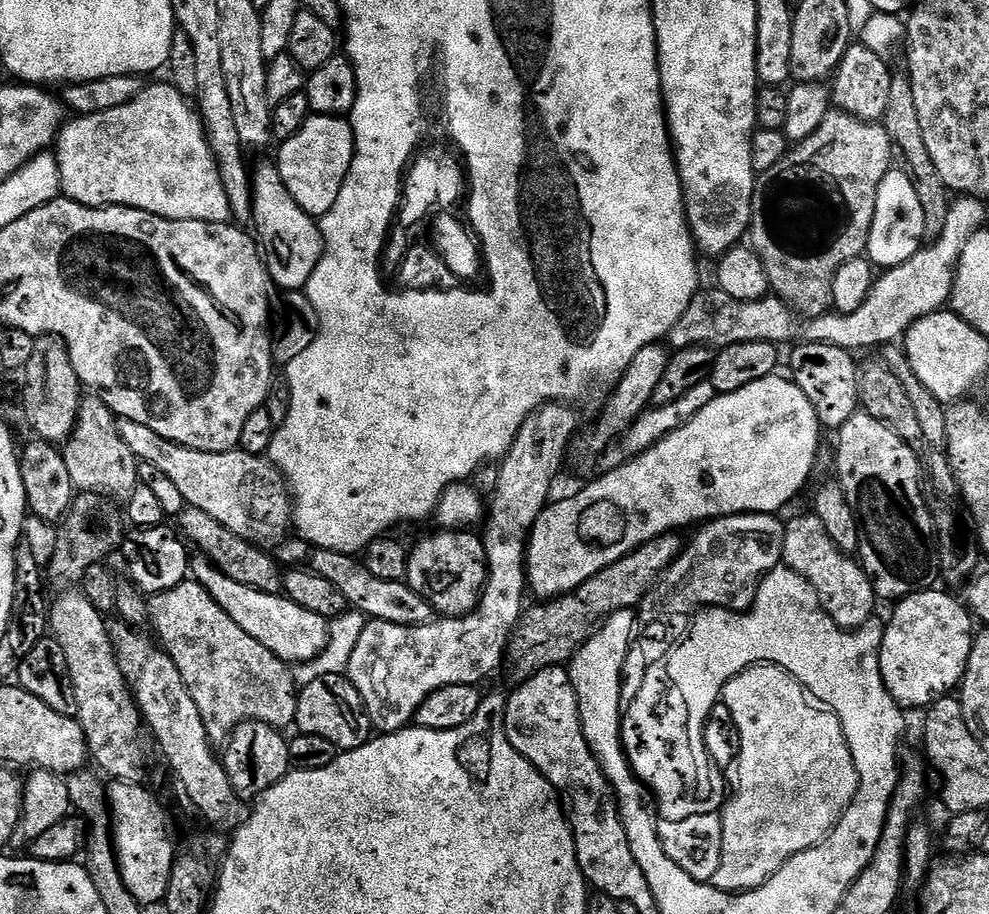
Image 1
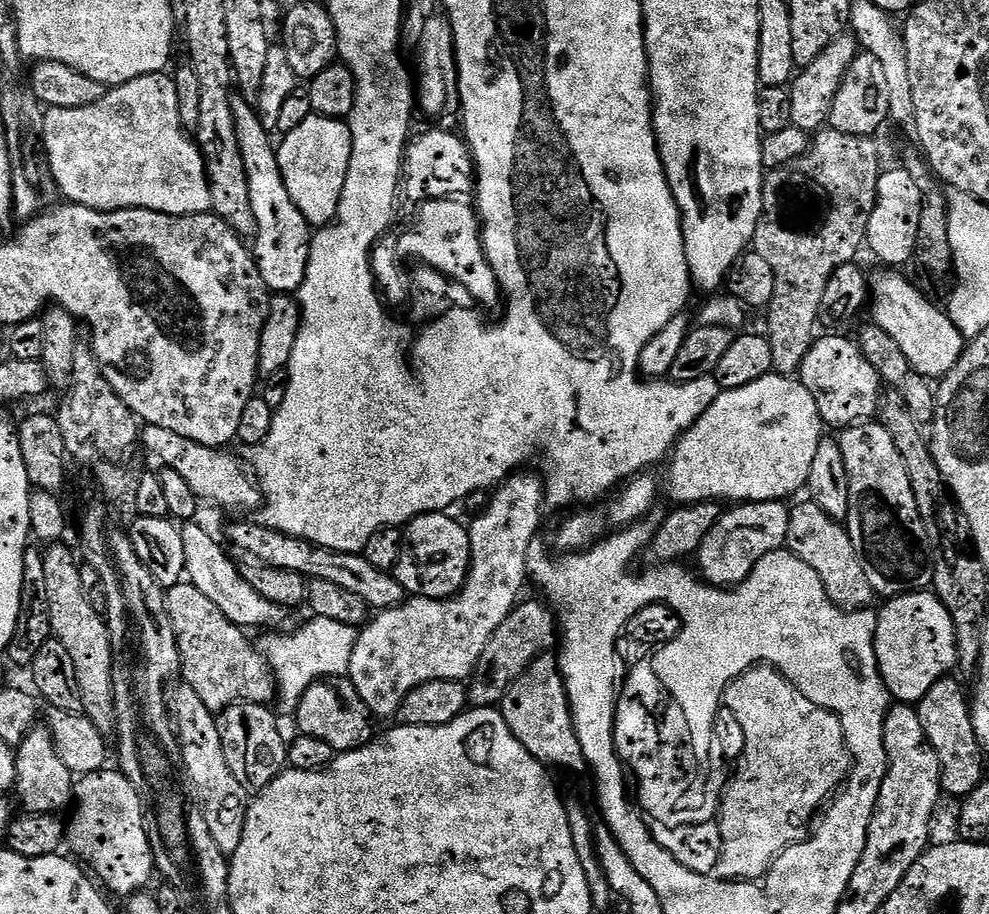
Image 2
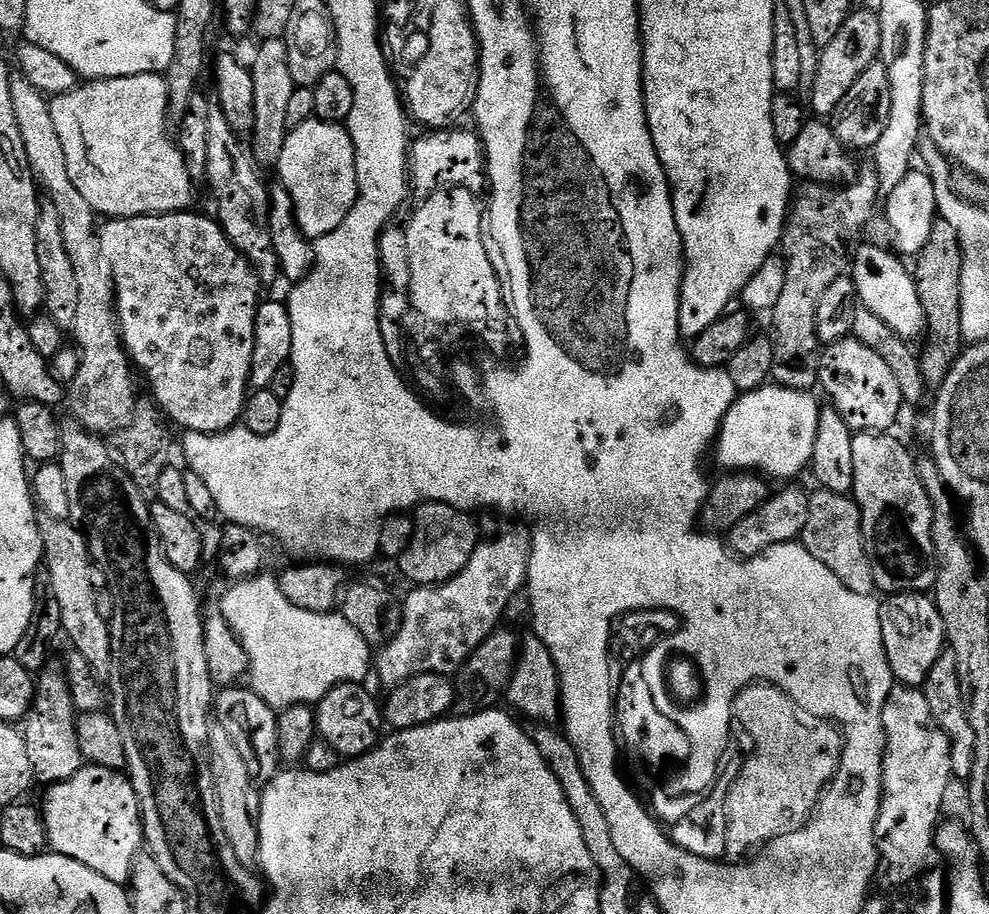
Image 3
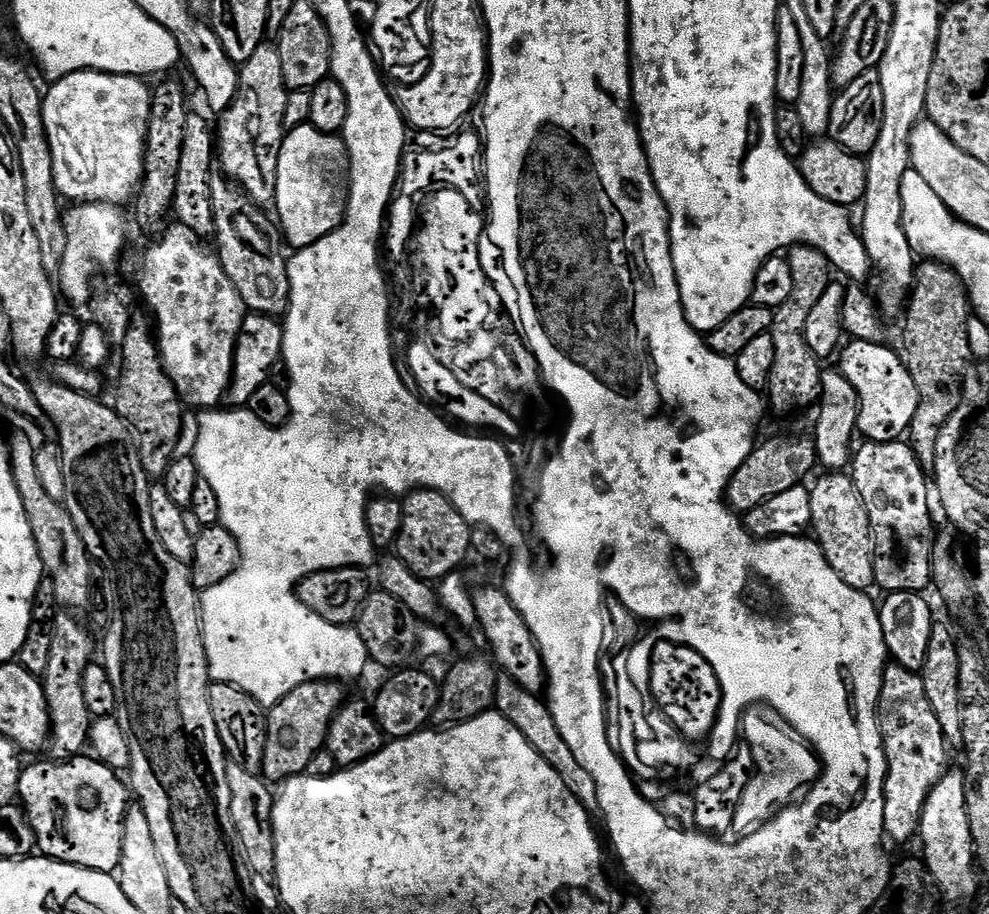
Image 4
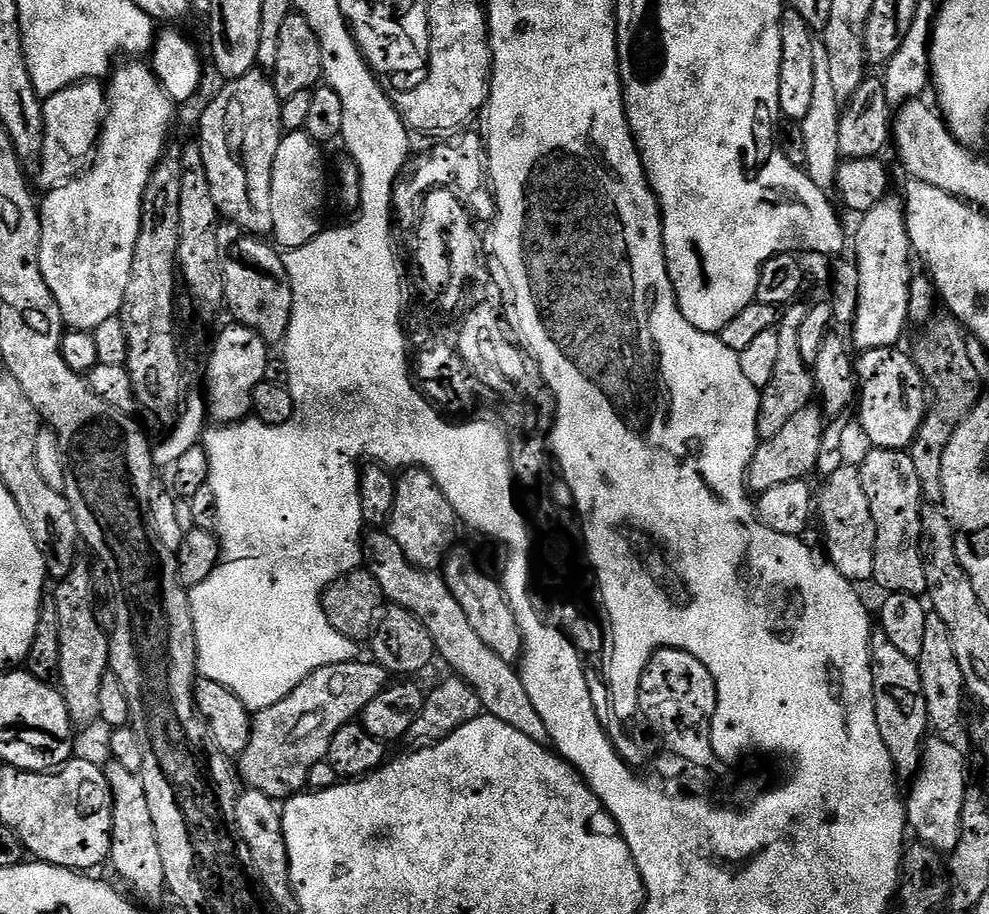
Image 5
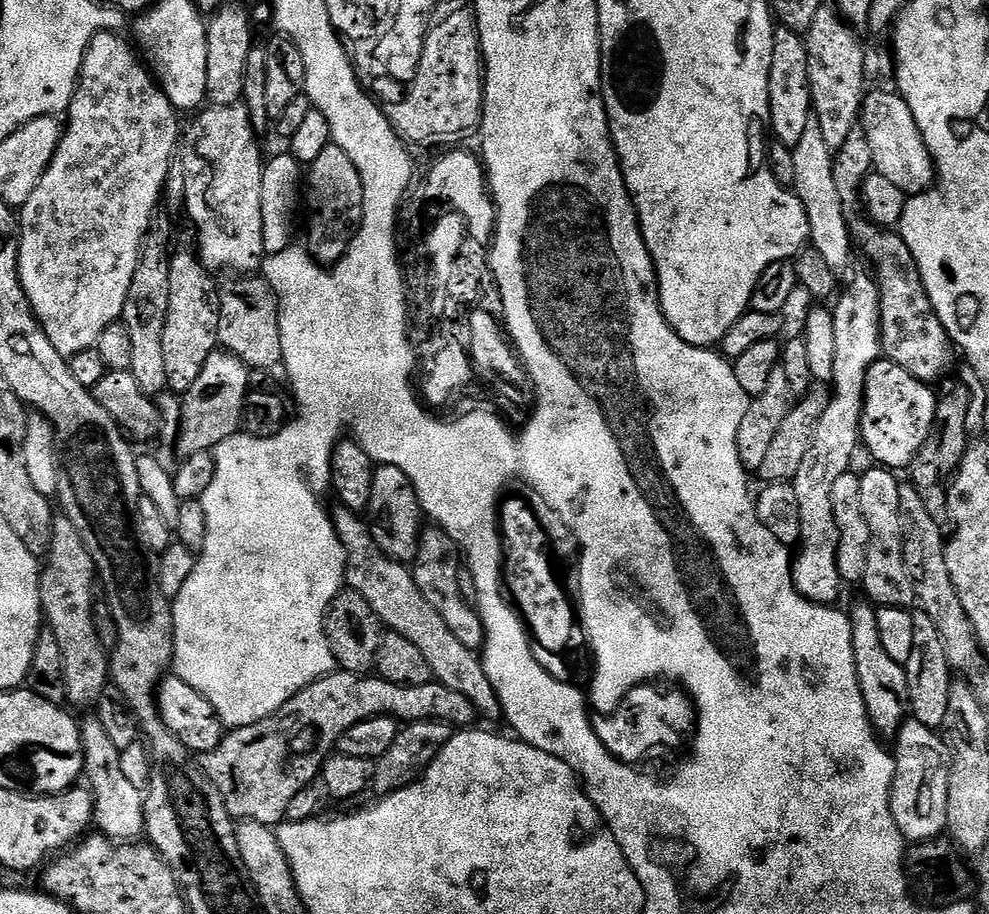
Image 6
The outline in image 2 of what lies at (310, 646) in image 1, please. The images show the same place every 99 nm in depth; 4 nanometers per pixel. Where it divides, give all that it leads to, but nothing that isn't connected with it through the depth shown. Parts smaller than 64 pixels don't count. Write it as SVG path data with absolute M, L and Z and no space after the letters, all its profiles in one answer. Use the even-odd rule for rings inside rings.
M188 522L180 528L182 534L182 550L186 550L185 575L200 592L206 595L222 614L236 626L250 628L268 628L264 630L278 630L286 623L289 611L283 606L266 600L250 586L242 576L241 569L224 553L225 545L215 540L200 522Z

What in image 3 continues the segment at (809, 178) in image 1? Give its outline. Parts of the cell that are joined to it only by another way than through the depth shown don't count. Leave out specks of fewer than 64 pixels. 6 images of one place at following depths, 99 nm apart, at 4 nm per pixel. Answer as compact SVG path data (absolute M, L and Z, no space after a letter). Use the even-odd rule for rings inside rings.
M805 183L804 188L795 193L794 199L790 204L790 211L783 229L783 235L778 243L779 251L784 257L784 265L786 266L786 284L782 286L782 294L778 297L778 302L772 307L770 319L772 319L772 333L770 339L772 341L772 349L774 350L774 366L772 367L771 379L775 381L779 387L793 388L796 392L808 392L815 389L818 384L818 373L820 371L820 357L822 355L822 345L819 338L816 337L816 315L818 314L818 298L822 298L822 294L826 294L826 286L830 286L830 282L834 282L842 274L843 266L846 264L846 256L844 260L844 239L852 236L868 219L872 216L872 206L876 200L876 194L868 184L852 184L849 188L840 188L841 186L829 186L826 184L810 184Z

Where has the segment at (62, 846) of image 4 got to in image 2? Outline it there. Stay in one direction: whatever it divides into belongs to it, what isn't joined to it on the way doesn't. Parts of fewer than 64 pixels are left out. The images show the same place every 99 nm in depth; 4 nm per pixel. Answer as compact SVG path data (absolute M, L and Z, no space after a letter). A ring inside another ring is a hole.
M105 770L79 777L74 784L71 812L72 821L69 819L66 824L66 844L69 849L72 847L71 855L87 865L90 872L92 867L91 875L109 893L127 898L145 891L156 872L156 859L148 837L144 799L123 772Z

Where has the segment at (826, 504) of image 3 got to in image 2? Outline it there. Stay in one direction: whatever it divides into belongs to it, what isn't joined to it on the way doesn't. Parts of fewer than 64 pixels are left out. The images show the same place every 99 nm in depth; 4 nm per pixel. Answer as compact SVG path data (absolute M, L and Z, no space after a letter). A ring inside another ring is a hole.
M806 502L791 509L786 548L802 558L802 562L806 562L806 566L810 566L810 570L822 578L822 586L828 597L845 612L859 612L871 605L868 603L874 600L874 593L870 578L866 578L866 570L862 570L862 562L856 557L854 542L847 527L826 514L818 505Z

